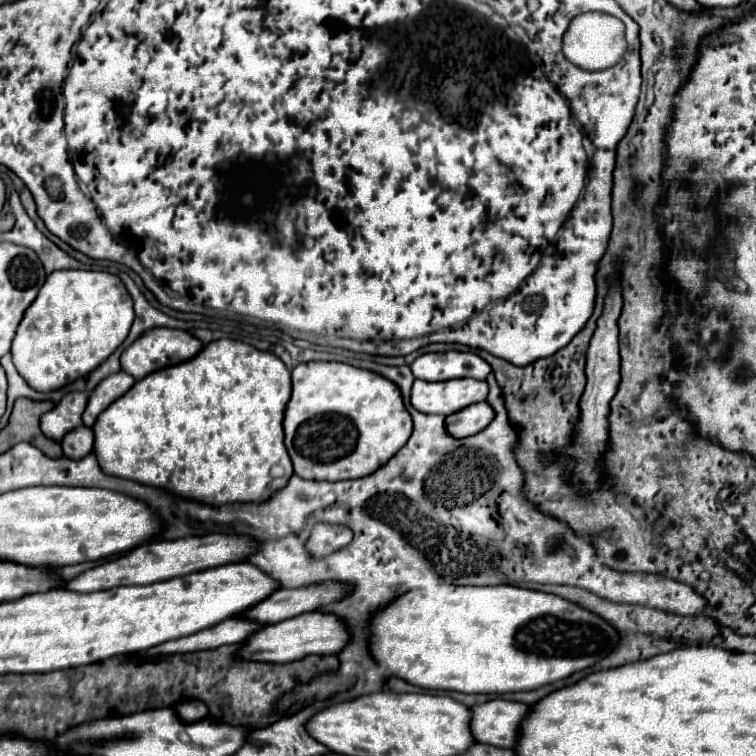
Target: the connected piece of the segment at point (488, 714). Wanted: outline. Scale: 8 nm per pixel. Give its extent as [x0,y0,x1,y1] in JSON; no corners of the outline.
[470,700,528,748]

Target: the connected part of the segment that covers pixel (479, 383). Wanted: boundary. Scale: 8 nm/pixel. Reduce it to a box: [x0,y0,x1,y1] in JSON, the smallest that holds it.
[410,378,488,414]

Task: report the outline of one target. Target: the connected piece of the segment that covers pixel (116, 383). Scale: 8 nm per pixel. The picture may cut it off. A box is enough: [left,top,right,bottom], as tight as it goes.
[84,372,134,428]

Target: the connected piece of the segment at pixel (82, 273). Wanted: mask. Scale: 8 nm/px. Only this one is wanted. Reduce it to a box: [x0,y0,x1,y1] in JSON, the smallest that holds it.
[12,270,134,392]

